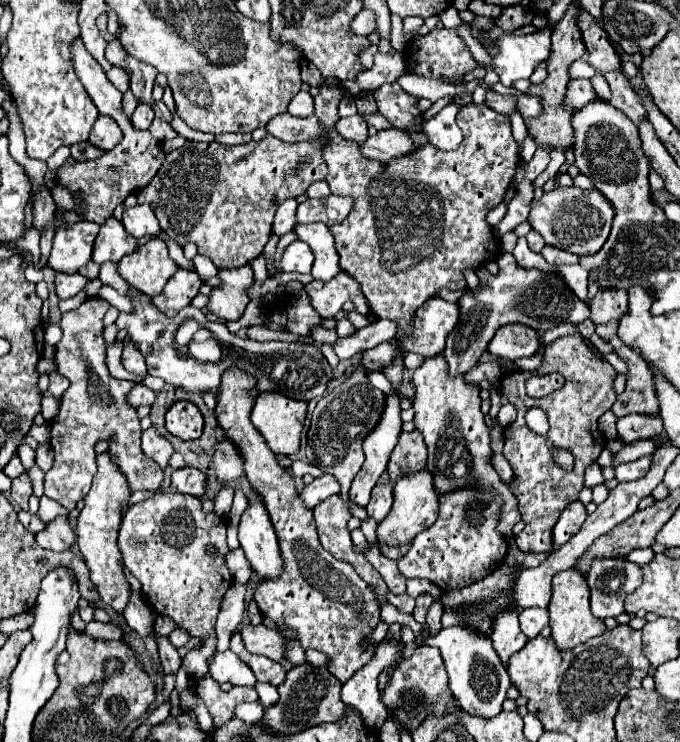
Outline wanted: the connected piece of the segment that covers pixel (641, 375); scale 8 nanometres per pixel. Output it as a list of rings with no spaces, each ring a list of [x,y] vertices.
[[[618,336],[606,340],[614,346],[614,352],[626,362],[628,366],[628,384],[624,392],[617,396],[612,412],[616,416],[628,414],[648,414],[658,416],[660,408],[656,404],[656,390],[654,390],[654,376],[648,368],[648,364],[642,360],[638,352],[634,352],[630,346],[626,346]]]

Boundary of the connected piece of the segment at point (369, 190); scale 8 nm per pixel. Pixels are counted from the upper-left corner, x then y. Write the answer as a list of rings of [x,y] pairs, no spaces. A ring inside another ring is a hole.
[[[466,104],[464,108],[460,108],[456,124],[464,132],[464,140],[454,152],[444,152],[426,144],[418,146],[416,152],[410,152],[408,156],[400,156],[396,160],[390,160],[388,164],[380,164],[378,160],[362,156],[356,142],[344,140],[342,136],[334,134],[334,130],[330,130],[332,138],[330,144],[324,148],[324,160],[328,164],[326,182],[332,194],[354,198],[352,212],[344,218],[344,222],[330,228],[336,240],[336,250],[340,254],[340,268],[350,274],[358,284],[362,284],[362,292],[368,298],[372,314],[378,320],[396,320],[396,324],[400,324],[400,332],[396,332],[396,340],[392,340],[392,344],[396,344],[396,360],[392,360],[392,364],[382,370],[392,384],[394,394],[386,394],[384,412],[372,432],[364,438],[366,460],[350,488],[352,502],[360,506],[368,504],[370,492],[386,470],[390,452],[402,432],[400,398],[396,394],[400,392],[404,372],[404,348],[400,348],[400,340],[404,340],[404,336],[412,332],[412,320],[416,310],[428,298],[434,298],[442,288],[466,290],[464,270],[476,270],[502,254],[500,240],[494,236],[494,228],[486,222],[486,216],[504,200],[504,194],[514,180],[520,162],[520,144],[512,136],[510,120],[504,114],[494,112],[486,104]]]

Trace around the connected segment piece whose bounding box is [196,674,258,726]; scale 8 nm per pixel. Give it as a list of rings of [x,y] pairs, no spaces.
[[[210,674],[200,682],[196,692],[204,700],[216,726],[222,726],[228,720],[232,720],[238,704],[248,700],[258,700],[255,688],[248,688],[248,686],[234,686],[230,692],[222,692],[218,682],[212,680]]]

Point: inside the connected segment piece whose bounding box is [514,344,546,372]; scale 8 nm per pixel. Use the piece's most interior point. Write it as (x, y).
(533, 362)

